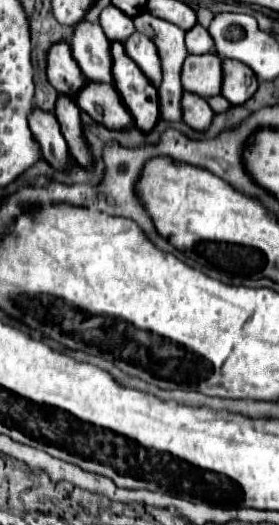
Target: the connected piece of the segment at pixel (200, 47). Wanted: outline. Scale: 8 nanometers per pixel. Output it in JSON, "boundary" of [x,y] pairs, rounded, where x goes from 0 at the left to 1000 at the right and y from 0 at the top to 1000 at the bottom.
{"boundary":[[[703,46],[688,57],[667,61],[667,88],[681,103],[746,103],[767,95],[767,76],[731,50]]]}

